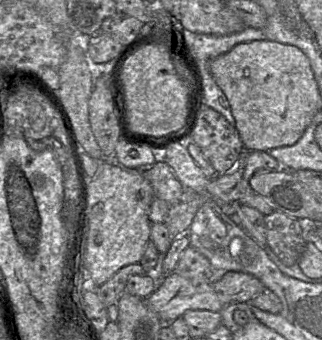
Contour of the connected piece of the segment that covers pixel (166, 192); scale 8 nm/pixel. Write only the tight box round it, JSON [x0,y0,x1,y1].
[137,161,184,223]

